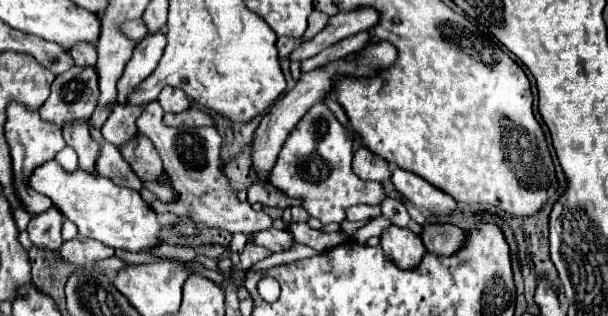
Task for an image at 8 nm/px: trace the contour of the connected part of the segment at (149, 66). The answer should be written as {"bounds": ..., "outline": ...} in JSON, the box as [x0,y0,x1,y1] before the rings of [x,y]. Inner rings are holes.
{"bounds":[117,32,167,104],"outline":[[[157,32],[153,36],[147,36],[141,44],[135,46],[133,58],[129,60],[129,64],[127,64],[123,76],[119,78],[119,84],[117,84],[117,90],[119,90],[117,100],[119,100],[119,104],[127,102],[129,92],[133,92],[133,88],[157,68],[161,56],[163,56],[165,44],[167,44],[165,34]]]}

